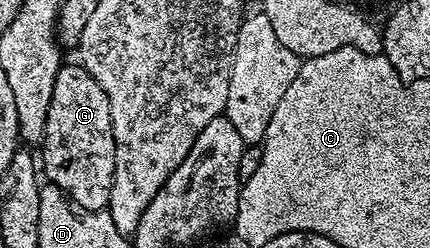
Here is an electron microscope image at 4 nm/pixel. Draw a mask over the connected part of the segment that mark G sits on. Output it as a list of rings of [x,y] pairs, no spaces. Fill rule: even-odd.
[[[79,63],[62,64],[61,70],[55,75],[55,91],[51,91],[51,107],[47,107],[47,127],[45,128],[45,139],[39,146],[39,165],[47,176],[48,184],[59,187],[68,200],[72,201],[74,206],[79,209],[86,209],[94,213],[97,209],[104,209],[108,206],[111,199],[111,183],[115,175],[115,147],[117,140],[113,134],[113,124],[111,123],[111,107],[107,95],[103,91],[103,87],[99,87],[99,83],[95,83],[95,79],[81,66]]]

